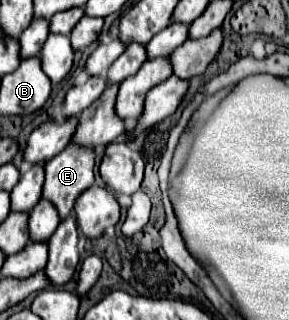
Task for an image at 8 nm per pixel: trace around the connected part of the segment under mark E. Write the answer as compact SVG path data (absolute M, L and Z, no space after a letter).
M66 146L58 156L54 156L54 160L44 164L44 186L42 186L42 198L52 202L54 208L60 214L60 220L64 220L68 214L72 214L74 202L76 198L94 184L94 158L90 156L90 152L82 152L82 148L70 148Z

